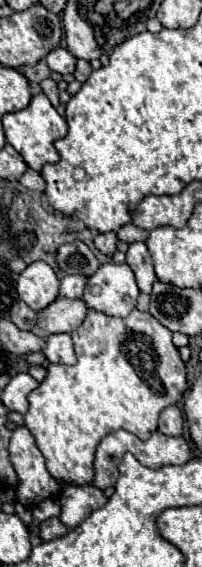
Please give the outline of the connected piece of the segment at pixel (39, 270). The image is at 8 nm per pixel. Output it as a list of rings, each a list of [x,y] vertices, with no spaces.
[[[43,261],[31,263],[17,279],[17,295],[33,311],[41,311],[53,303],[57,299],[57,291],[59,279],[55,271]]]

